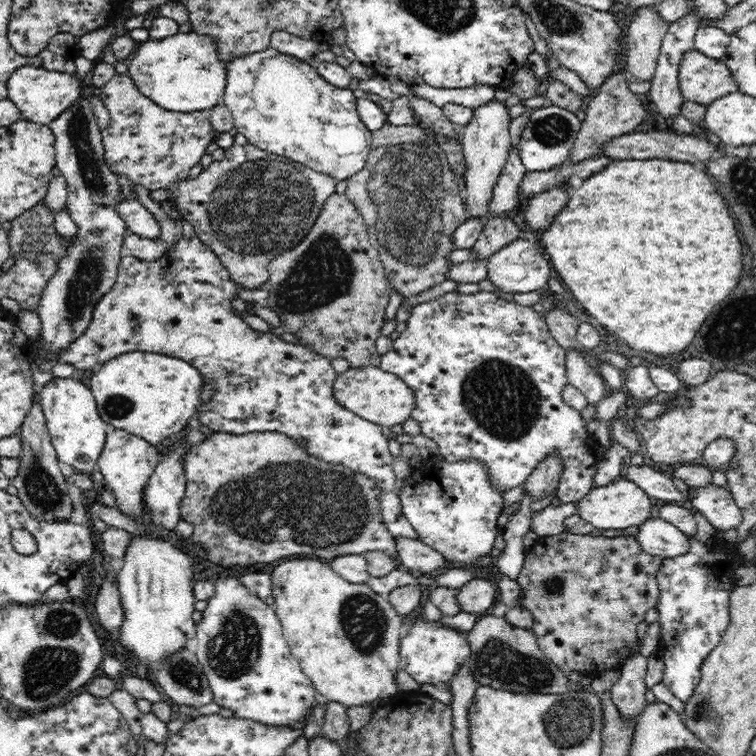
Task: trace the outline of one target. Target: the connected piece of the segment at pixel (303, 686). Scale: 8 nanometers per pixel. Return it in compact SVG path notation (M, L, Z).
M236 577L218 578L215 589L216 594L207 600L202 621L196 626L199 647L195 652L214 693L213 701L232 710L238 718L263 721L267 725L292 725L300 721L319 695L289 651L274 608L252 594Z

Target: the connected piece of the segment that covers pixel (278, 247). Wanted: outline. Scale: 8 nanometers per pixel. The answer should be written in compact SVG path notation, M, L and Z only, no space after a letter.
M254 145L233 146L224 150L224 159L212 161L194 179L182 179L165 186L172 192L172 201L181 214L180 220L188 220L195 236L220 260L237 286L246 290L261 288L269 281L269 263L275 256L292 250L310 232L323 204L336 192L338 180L320 174L287 156L266 152Z

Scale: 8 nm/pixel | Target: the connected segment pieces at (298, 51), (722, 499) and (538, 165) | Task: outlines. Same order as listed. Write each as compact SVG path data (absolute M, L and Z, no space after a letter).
M280 30L274 32L270 39L272 39L270 40L270 47L273 49L308 63L311 63L316 53L329 49L329 46L324 41L305 39Z
M710 484L702 489L689 489L690 502L707 521L723 533L737 528L743 520L743 513L737 506L733 495L726 488Z
M548 105L533 110L516 146L527 171L552 170L569 160L570 149L581 128L575 113L559 106Z

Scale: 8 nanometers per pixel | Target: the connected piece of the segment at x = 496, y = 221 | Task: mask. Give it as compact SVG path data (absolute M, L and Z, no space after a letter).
M507 214L487 216L484 221L485 225L471 249L477 258L486 260L493 252L498 252L504 245L520 238L520 229Z

